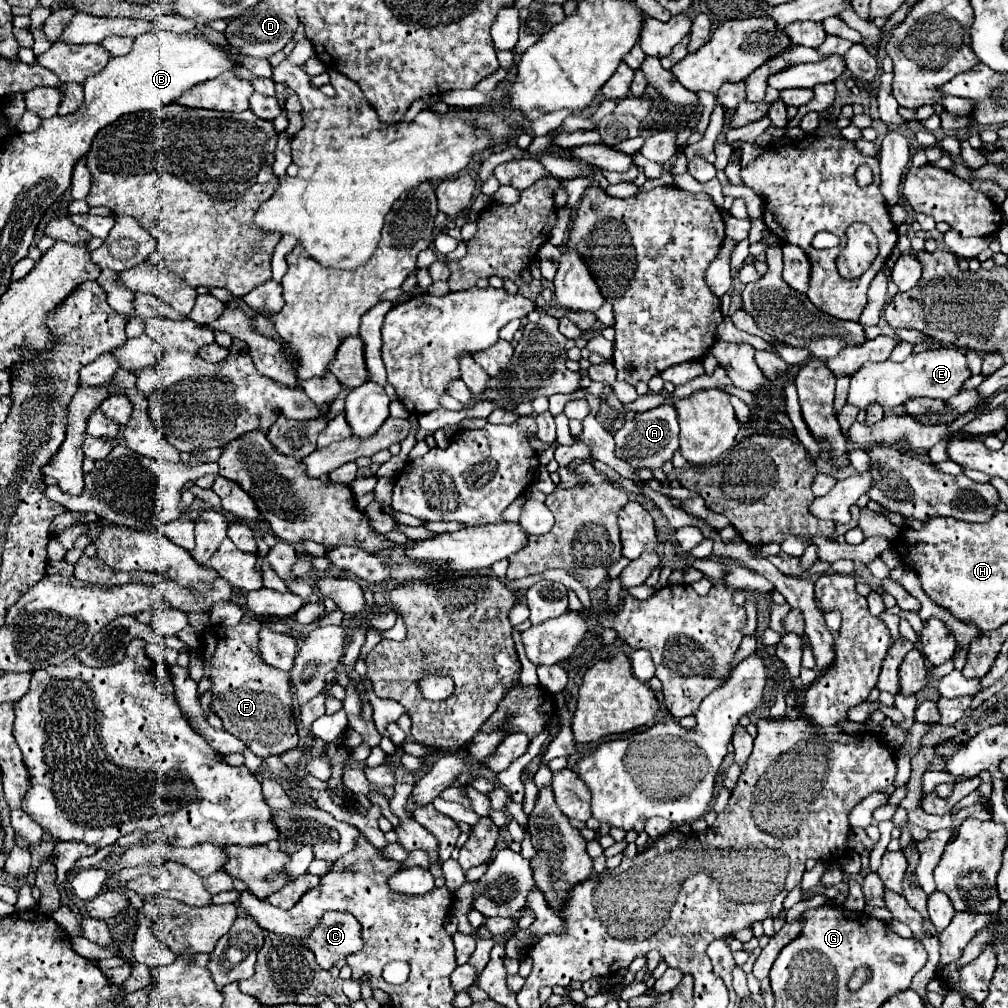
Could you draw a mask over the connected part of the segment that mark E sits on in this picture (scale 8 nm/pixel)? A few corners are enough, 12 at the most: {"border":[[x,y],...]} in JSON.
{"border":[[942,346],[906,362],[868,362],[846,404],[868,410],[910,398],[948,400],[970,376],[966,356]]}

